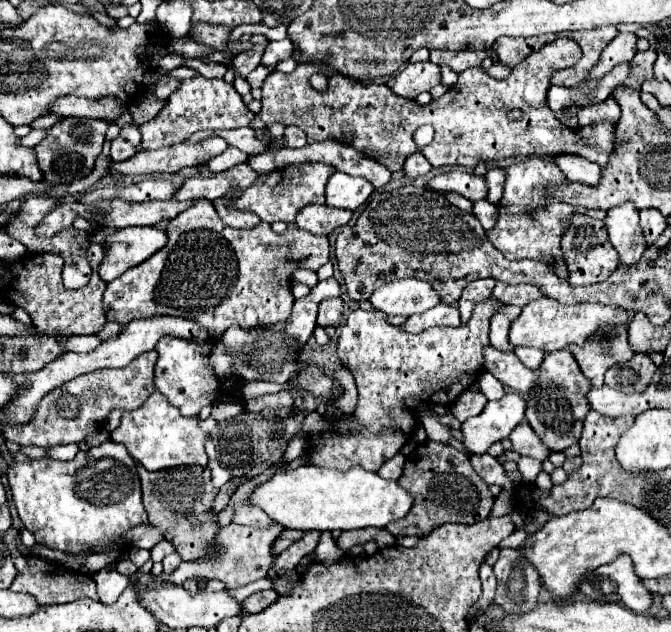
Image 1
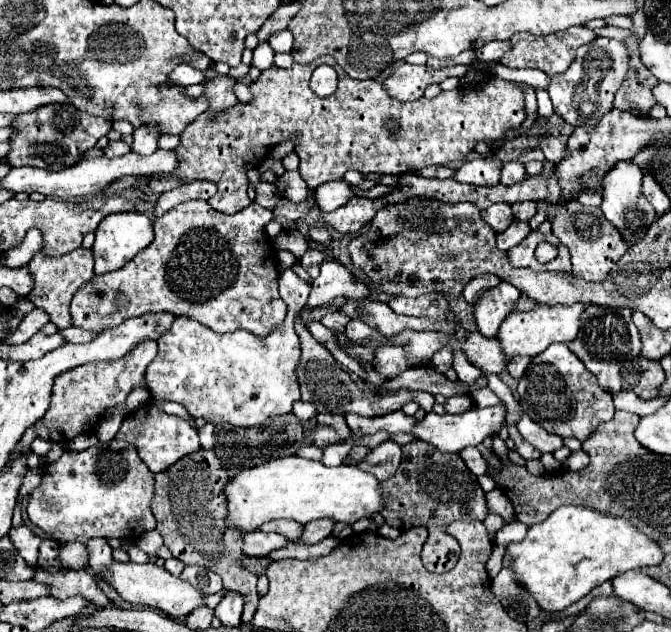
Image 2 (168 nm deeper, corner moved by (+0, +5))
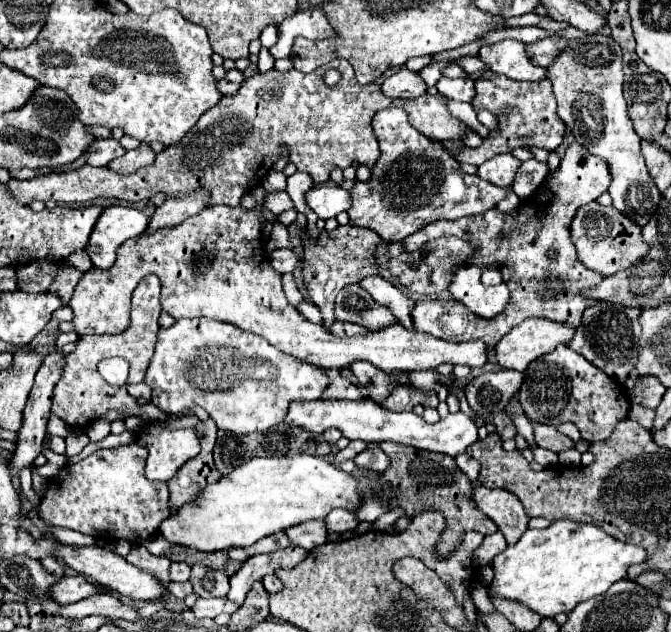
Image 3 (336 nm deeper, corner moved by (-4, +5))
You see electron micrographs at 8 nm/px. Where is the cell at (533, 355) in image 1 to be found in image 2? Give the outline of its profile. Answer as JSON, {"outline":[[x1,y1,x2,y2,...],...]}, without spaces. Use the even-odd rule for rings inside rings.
{"outline":[[516,357,516,359,512,359,508,363,508,373,512,377,522,377,522,373,526,371,526,367,528,367,530,361,532,361,532,357]]}

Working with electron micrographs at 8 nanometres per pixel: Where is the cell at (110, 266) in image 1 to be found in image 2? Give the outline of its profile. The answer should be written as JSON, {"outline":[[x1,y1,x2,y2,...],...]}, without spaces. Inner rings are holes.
{"outline":[[114,213,108,215,96,229,96,241,92,245,94,251,94,273,104,275,110,271,116,271,124,267,128,261,132,261,144,247,148,247,154,241,154,227,152,221,144,213]]}

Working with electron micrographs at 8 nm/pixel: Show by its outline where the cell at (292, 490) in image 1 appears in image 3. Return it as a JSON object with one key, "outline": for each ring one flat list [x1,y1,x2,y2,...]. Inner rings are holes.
{"outline":[[304,453,294,457,254,457,200,491,192,503,180,507,180,513,164,519,160,533,172,545,214,553,230,547,250,547,258,539,292,525,324,519,338,507,358,511,360,493,356,491,356,479,328,459]]}

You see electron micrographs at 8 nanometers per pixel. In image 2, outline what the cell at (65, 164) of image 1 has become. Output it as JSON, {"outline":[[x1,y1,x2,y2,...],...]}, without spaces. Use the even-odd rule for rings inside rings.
{"outline":[[44,105,38,111,20,115,16,123,12,123,12,127,12,149,6,157,12,167,30,165,48,171,60,171,76,165,102,135,108,135,108,131,112,129,112,121,88,115,86,111,76,109,74,105]]}

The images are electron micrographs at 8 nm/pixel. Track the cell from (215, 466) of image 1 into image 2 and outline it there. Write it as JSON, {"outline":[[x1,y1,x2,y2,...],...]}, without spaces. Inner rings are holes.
{"outline":[[205,424,198,429,201,447,205,450,213,450,214,448,214,425]]}

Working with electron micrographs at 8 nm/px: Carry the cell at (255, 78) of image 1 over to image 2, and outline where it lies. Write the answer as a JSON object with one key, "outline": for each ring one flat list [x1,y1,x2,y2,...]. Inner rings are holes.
{"outline":[[260,43,256,49,254,49,254,57,252,57,252,65,260,71,266,71,268,67,274,65,274,51,268,43]]}

